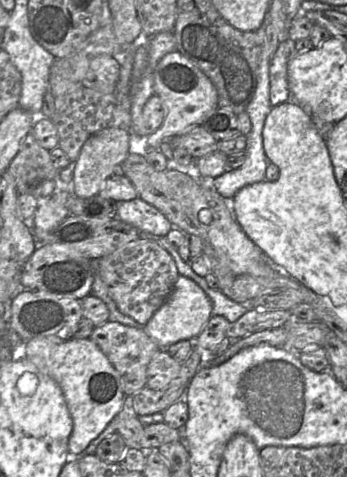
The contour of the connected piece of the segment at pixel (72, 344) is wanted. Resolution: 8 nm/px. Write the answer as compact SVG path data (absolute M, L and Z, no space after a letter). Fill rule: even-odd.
M56 335L36 337L25 341L19 354L60 386L73 421L68 443L69 458L84 455L88 445L122 408L125 394L119 373L90 338L61 339Z

